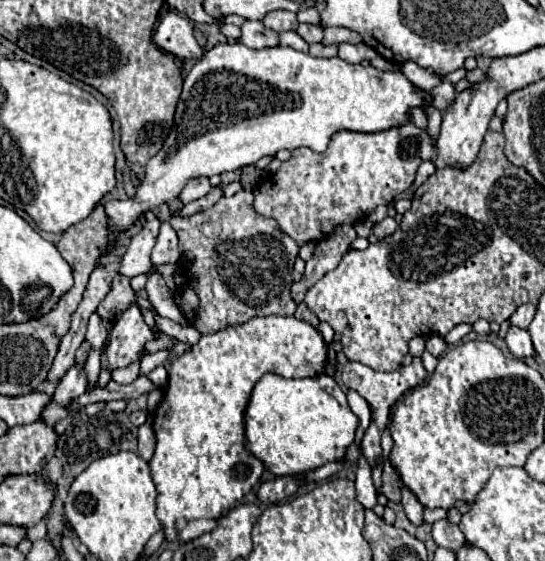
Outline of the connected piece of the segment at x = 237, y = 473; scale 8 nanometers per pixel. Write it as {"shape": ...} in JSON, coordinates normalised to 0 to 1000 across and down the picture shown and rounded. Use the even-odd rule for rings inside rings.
{"shape":[[[483,563],[483,567],[461,567],[450,578],[417,581],[413,588],[402,588],[394,595],[369,599],[365,610],[354,613],[343,627],[336,627],[332,635],[325,635],[325,638],[314,642],[314,652],[310,652],[310,688],[303,695],[303,706],[299,706],[295,720],[281,731],[281,766],[284,766],[284,777],[288,777],[288,795],[284,795],[284,809],[281,809],[277,824],[273,824],[277,848],[281,848],[281,859],[288,866],[288,923],[299,934],[299,945],[303,945],[303,959],[306,963],[336,963],[336,966],[347,966],[347,963],[365,959],[372,948],[391,945],[394,934],[398,934],[398,927],[406,920],[413,920],[413,913],[420,913],[475,859],[486,831],[483,831],[479,820],[472,820],[450,799],[450,731],[457,724],[461,699],[464,699],[468,684],[479,677],[479,670],[490,667],[490,663],[501,663],[501,667],[512,667],[519,674],[563,674],[563,670],[585,670],[585,667],[593,667],[596,652],[600,652],[600,613],[596,613],[593,599],[567,574],[545,570],[541,563]]]}

